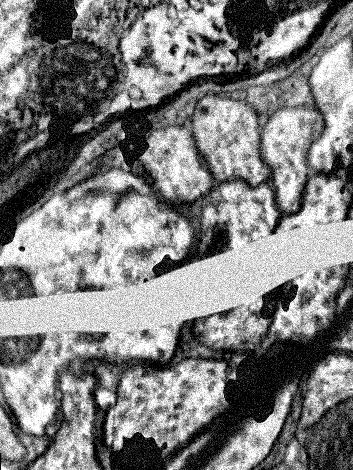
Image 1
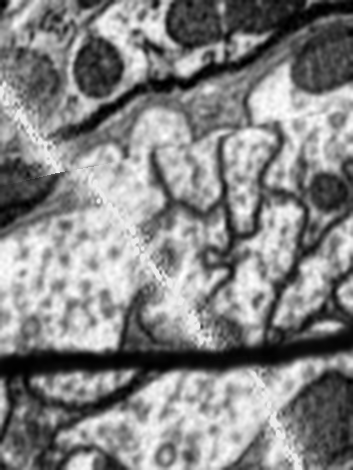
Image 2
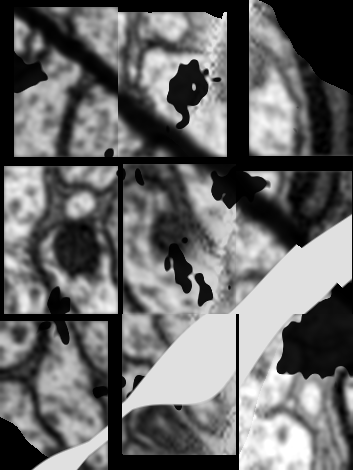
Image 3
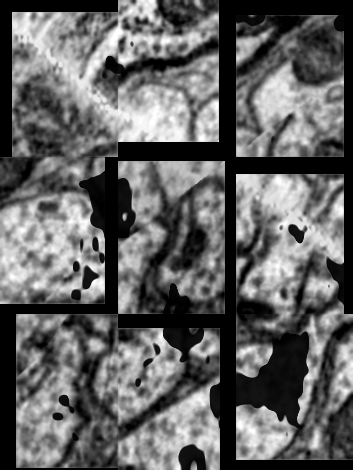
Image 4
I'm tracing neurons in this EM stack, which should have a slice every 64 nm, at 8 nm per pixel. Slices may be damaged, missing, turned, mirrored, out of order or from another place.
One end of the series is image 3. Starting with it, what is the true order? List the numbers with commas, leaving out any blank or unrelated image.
3, 1, 4, 2

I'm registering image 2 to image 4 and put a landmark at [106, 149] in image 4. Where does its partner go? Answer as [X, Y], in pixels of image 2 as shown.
[64, 133]

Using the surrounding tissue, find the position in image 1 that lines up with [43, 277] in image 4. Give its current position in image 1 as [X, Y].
[95, 271]

